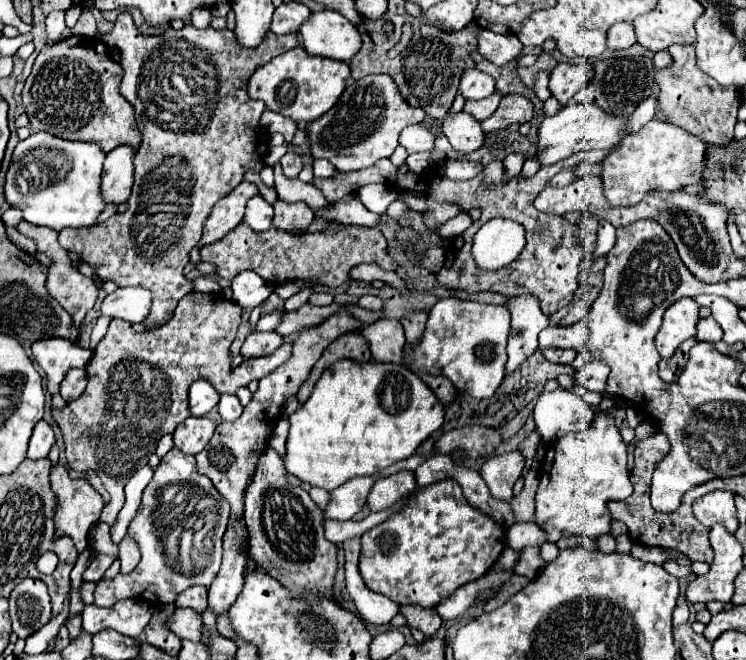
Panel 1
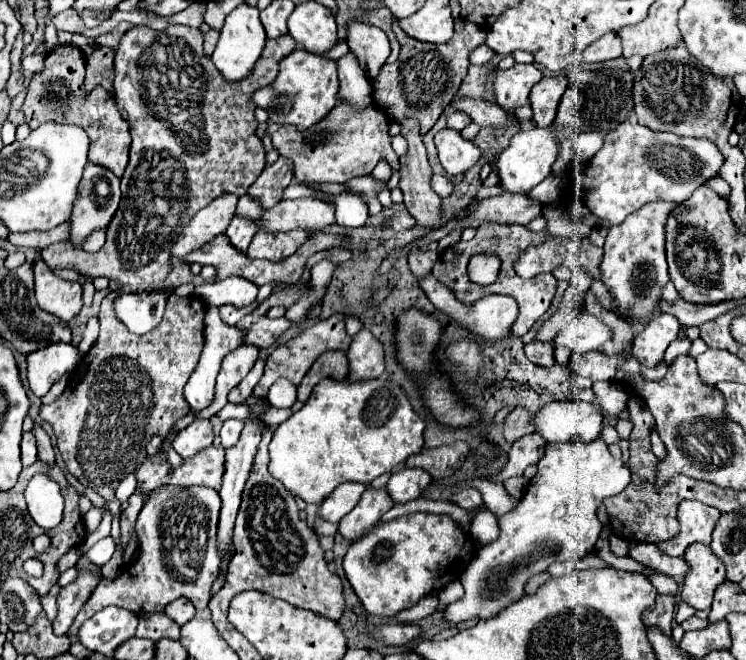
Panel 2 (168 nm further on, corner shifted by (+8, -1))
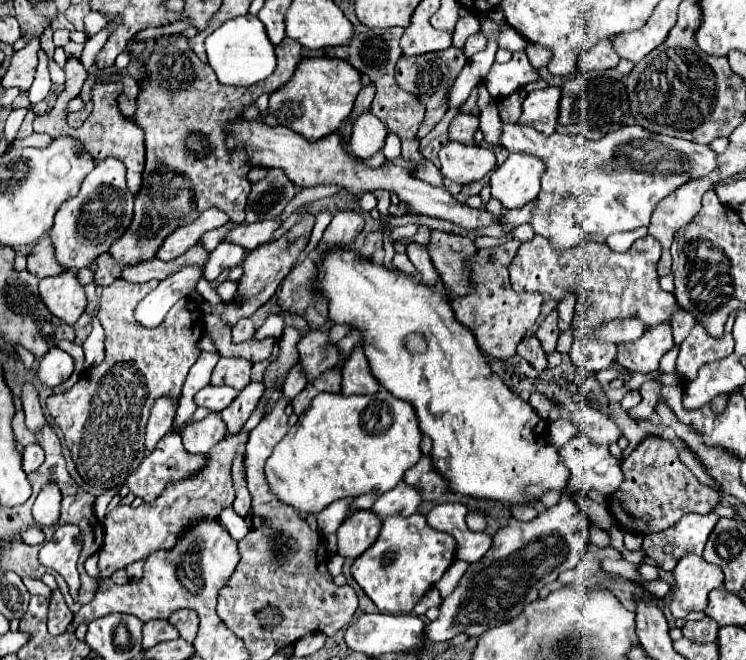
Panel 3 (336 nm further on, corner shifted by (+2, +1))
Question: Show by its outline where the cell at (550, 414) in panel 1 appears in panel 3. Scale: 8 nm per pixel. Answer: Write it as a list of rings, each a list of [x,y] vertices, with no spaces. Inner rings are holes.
[[[582,407],[578,413],[572,413],[572,421],[580,427],[580,431],[592,443],[610,445],[622,437],[622,431],[618,429],[618,425],[594,407]]]

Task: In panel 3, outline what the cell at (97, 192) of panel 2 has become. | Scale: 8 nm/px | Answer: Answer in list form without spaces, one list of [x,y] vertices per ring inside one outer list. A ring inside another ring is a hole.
[[[104,159],[86,175],[76,197],[62,203],[56,213],[50,239],[62,269],[78,271],[88,267],[96,257],[110,251],[110,245],[126,233],[134,215],[134,197],[126,191],[126,167],[118,159]]]

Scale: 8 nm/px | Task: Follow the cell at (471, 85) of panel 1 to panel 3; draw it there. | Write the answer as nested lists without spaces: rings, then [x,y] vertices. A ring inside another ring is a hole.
[[[504,123],[502,131],[502,147],[510,153],[526,153],[534,155],[544,161],[546,171],[542,175],[542,189],[536,199],[536,205],[532,209],[530,225],[536,235],[546,237],[554,249],[566,251],[580,247],[588,241],[604,243],[608,235],[618,231],[634,231],[638,227],[646,227],[650,223],[650,215],[654,207],[674,193],[682,183],[710,175],[716,171],[716,153],[708,149],[708,145],[692,143],[686,139],[666,137],[666,135],[654,135],[644,131],[640,125],[628,125],[622,127],[616,133],[610,133],[598,141],[590,141],[584,137],[574,135],[542,135],[534,131],[532,127],[516,125],[516,123]]]

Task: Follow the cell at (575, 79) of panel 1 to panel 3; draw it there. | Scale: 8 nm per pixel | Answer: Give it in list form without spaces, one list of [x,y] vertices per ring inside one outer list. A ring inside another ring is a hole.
[[[546,87],[540,91],[532,91],[522,103],[522,115],[518,123],[534,127],[536,131],[544,135],[554,133],[554,127],[558,121],[558,101],[560,101],[558,87]]]

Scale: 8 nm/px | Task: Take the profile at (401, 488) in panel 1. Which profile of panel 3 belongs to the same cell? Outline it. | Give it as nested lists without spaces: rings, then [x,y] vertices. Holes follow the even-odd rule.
[[[356,511],[338,527],[338,555],[358,559],[380,533],[380,519],[372,511]]]

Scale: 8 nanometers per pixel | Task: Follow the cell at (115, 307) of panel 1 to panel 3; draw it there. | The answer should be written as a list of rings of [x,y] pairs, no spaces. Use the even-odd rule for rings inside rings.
[[[194,265],[182,267],[182,271],[174,273],[172,277],[166,277],[150,295],[146,295],[138,303],[136,319],[148,329],[158,327],[176,301],[190,297],[200,277],[202,277],[202,267]]]

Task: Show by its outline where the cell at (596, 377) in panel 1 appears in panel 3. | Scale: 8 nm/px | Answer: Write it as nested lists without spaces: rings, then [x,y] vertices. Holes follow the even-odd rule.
[[[536,235],[528,243],[522,243],[516,257],[510,263],[510,283],[514,291],[536,291],[550,295],[554,301],[562,301],[570,289],[576,291],[576,315],[574,315],[574,341],[570,357],[582,373],[598,373],[614,363],[616,347],[600,345],[594,341],[594,331],[606,321],[620,317],[638,317],[648,327],[668,321],[678,309],[672,293],[666,293],[658,285],[656,265],[660,259],[660,243],[654,237],[638,239],[626,253],[614,253],[608,245],[588,243],[586,247],[570,249],[566,253],[554,251],[548,239]]]

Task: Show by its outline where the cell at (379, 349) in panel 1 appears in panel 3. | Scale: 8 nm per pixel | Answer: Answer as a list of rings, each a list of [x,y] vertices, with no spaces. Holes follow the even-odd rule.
[[[354,347],[348,361],[342,365],[342,395],[372,395],[380,389],[378,381],[372,377],[368,359],[362,347]]]

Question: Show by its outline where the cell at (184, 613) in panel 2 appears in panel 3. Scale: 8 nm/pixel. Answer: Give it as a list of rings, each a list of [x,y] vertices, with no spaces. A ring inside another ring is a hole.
[[[182,609],[182,611],[176,611],[170,615],[168,619],[180,633],[182,639],[186,639],[188,643],[194,641],[196,637],[196,631],[198,631],[198,615],[194,611],[188,611],[188,609]]]

